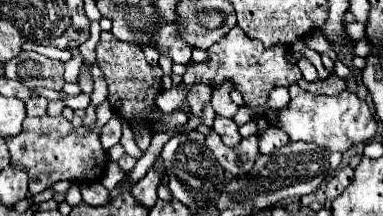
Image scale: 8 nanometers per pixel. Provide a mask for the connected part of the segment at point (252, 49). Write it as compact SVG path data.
M239 25L229 31L217 45L207 49L209 61L207 63L189 63L183 75L185 83L209 83L213 87L223 85L227 79L235 83L235 89L241 91L245 105L261 107L273 87L289 87L301 79L301 71L297 65L287 63L287 47L263 47L261 41L249 39Z

